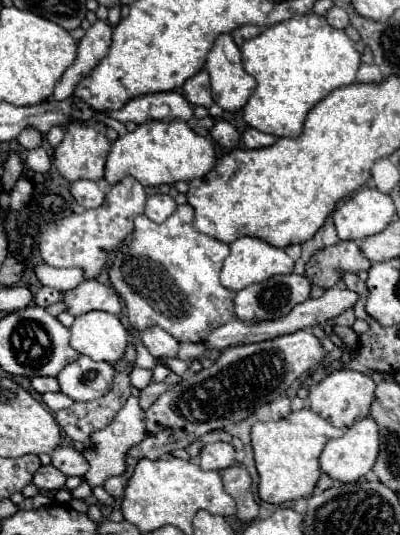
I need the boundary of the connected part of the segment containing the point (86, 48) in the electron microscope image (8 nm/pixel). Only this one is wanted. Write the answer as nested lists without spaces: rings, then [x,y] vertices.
[[[95,20],[93,26],[87,30],[87,34],[81,38],[77,46],[77,58],[75,62],[65,70],[61,80],[55,86],[53,98],[55,100],[67,100],[73,96],[73,88],[81,80],[81,76],[89,74],[93,66],[107,54],[111,44],[113,26],[107,20]]]

